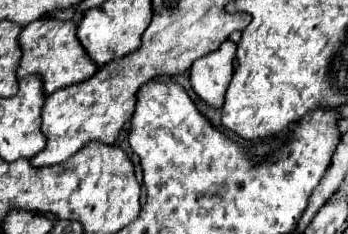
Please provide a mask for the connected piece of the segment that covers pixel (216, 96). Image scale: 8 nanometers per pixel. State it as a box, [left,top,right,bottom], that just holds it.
[190,40,236,108]

